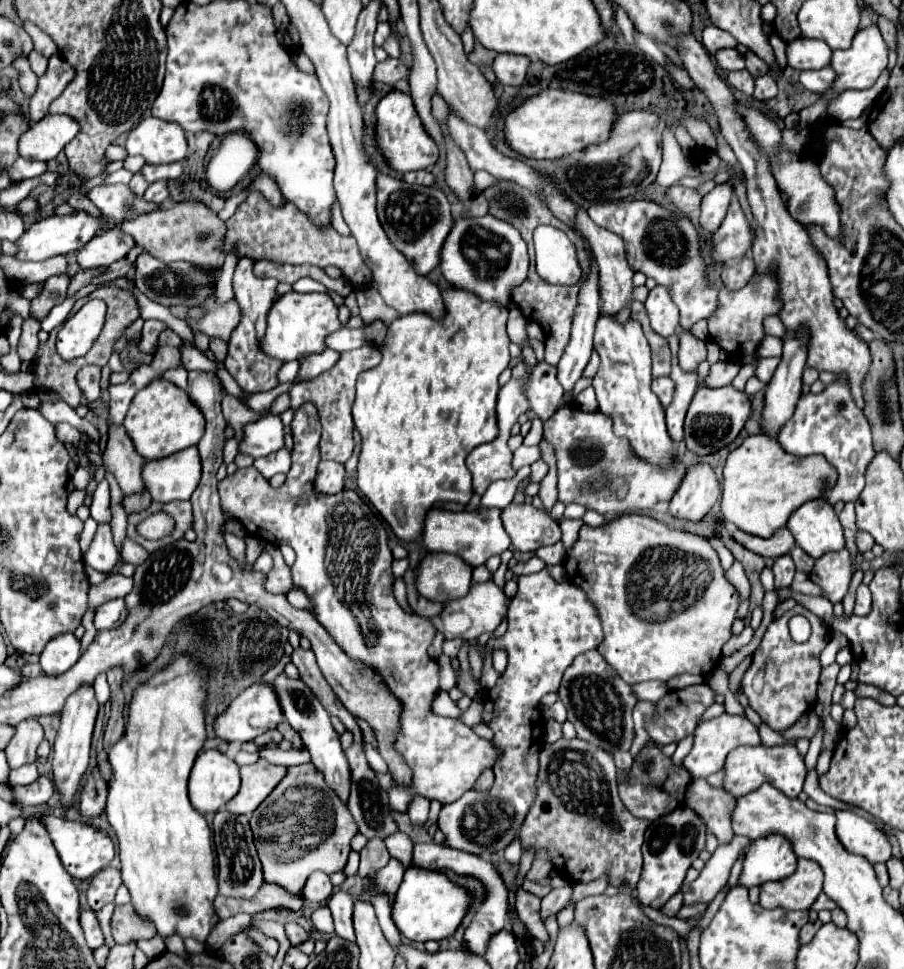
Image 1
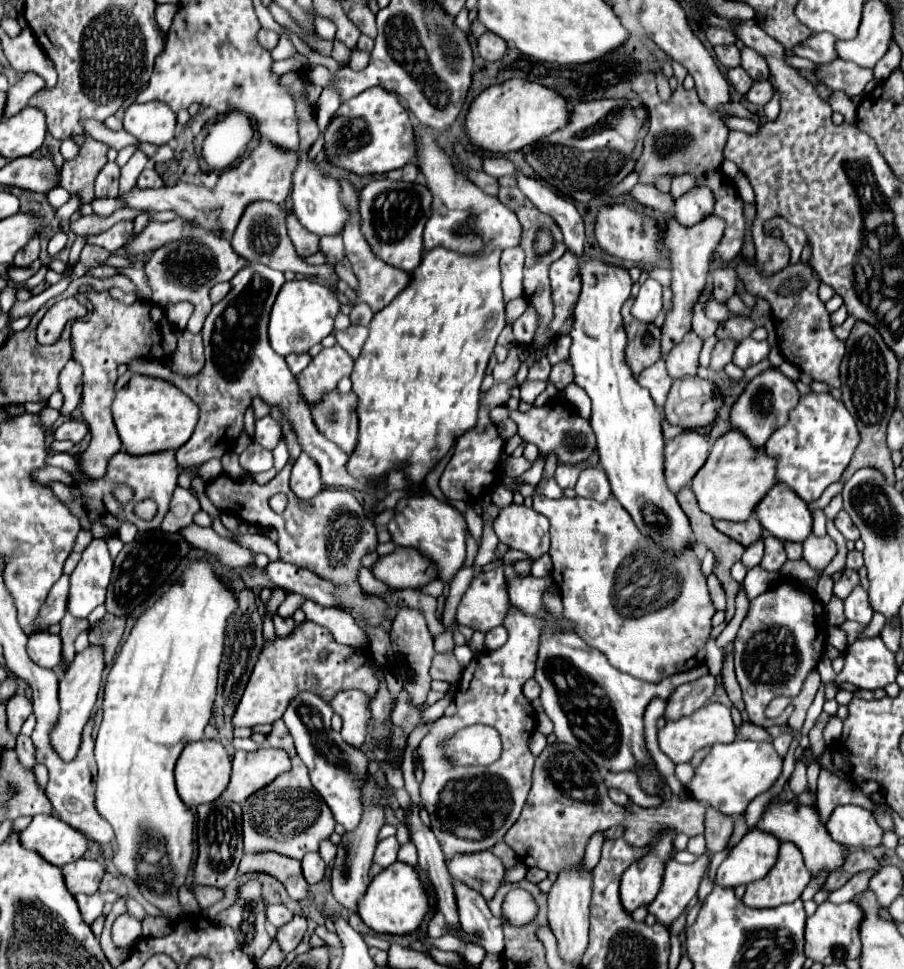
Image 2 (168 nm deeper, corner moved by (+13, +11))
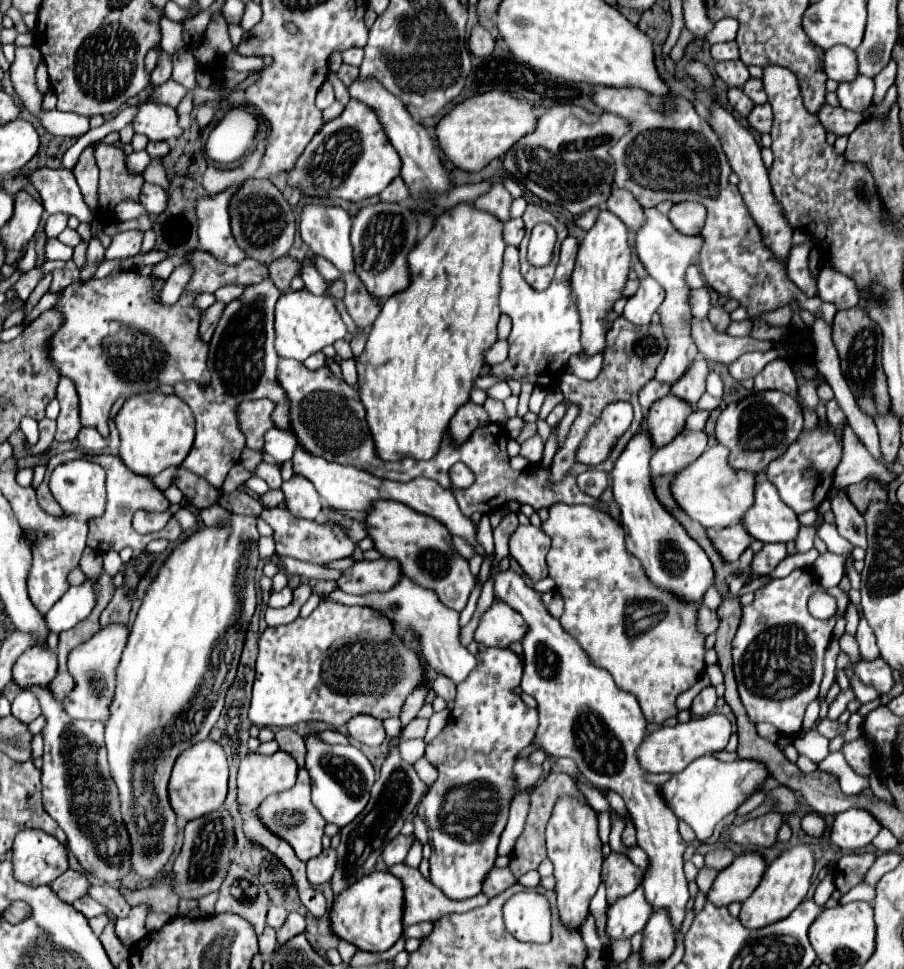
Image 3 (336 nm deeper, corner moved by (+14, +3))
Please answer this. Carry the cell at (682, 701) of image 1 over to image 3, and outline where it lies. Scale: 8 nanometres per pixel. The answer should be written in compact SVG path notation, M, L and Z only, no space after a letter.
M710 685L710 687L702 689L702 691L694 697L692 707L690 707L690 715L692 715L692 717L704 717L704 715L712 713L714 705L716 705L716 691L714 691L714 687Z

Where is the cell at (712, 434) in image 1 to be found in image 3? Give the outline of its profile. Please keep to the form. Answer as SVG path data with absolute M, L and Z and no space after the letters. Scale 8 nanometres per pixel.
M668 393L650 407L642 427L650 431L656 447L662 447L684 429L684 423L692 411L694 407L688 405L688 401L680 401L678 397L672 397L672 393Z

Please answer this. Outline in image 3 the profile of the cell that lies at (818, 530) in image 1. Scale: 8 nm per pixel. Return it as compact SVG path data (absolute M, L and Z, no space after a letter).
M768 481L756 483L756 501L742 517L746 531L762 543L788 543L794 541L800 521Z

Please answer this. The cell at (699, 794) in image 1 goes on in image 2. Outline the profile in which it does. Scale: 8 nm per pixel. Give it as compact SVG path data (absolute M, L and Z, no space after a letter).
M707 809L707 823L705 823L705 839L707 839L707 851L723 851L731 839L733 833L733 819L721 817L719 813L713 813L713 809Z

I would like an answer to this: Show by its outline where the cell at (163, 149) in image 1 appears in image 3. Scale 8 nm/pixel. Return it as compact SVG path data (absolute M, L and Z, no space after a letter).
M144 103L134 119L134 133L146 135L150 141L168 141L182 135L176 109L158 103Z

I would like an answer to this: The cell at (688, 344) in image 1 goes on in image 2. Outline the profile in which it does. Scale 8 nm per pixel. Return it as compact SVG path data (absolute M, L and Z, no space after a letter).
M691 331L689 337L685 337L685 341L681 341L681 345L677 345L677 349L673 349L673 353L669 353L669 357L665 359L667 373L673 379L681 379L685 375L697 375L701 347L703 341Z

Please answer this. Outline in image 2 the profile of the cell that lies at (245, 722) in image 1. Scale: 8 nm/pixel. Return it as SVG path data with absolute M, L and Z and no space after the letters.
M305 619L287 637L275 637L275 641L263 643L249 685L233 715L233 725L255 727L261 723L273 723L283 717L287 705L301 691L311 691L329 703L339 691L345 689L361 689L371 697L377 693L379 679L369 653L365 657L363 647L337 643L329 629Z

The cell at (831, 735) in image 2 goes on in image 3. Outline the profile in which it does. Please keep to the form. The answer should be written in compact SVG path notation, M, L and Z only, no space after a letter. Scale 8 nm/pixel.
M808 731L808 733L800 735L794 741L794 747L798 749L798 753L806 755L808 759L812 759L816 763L830 755L830 747L828 745L830 745L830 741L826 737L822 737L820 733L816 733L816 731Z

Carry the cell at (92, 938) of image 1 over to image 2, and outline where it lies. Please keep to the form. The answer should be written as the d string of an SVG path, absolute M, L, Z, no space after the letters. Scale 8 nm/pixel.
M97 891L97 893L93 893L93 895L83 895L83 893L79 893L79 895L75 895L75 899L77 899L77 903L79 903L79 911L81 911L85 923L93 923L93 921L103 913L105 903L115 903L115 901L119 899L119 895L113 893L113 891L107 891L107 893Z

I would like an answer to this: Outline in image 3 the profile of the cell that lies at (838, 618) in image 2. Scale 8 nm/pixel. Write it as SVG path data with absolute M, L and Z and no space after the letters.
M844 633L842 637L840 637L840 649L844 651L844 653L848 653L850 655L850 663L856 663L856 661L860 661L860 651L858 651L858 645L856 645L856 637L854 635L850 635L850 633Z

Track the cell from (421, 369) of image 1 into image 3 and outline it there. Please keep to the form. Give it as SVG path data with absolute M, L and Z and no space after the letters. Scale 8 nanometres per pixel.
M460 203L452 209L448 209L444 215L438 217L438 221L434 223L432 231L426 235L426 239L418 241L416 249L412 249L412 253L408 255L408 265L410 265L410 273L412 273L412 283L386 299L386 303L382 305L382 311L378 315L378 319L372 325L372 331L368 335L366 341L366 349L360 357L356 357L356 367L358 367L358 391L360 391L360 399L366 407L366 421L374 439L374 447L376 447L376 455L382 461L398 461L404 457L412 457L412 459L432 459L438 451L440 451L440 443L444 439L444 433L448 431L448 423L454 417L454 413L458 411L458 407L462 407L464 403L470 401L470 391L474 387L474 381L480 377L482 367L486 365L484 355L486 351L496 343L496 325L498 325L498 317L500 317L500 309L498 309L498 293L500 293L500 267L502 267L502 253L504 253L504 241L502 241L502 221L498 221L496 217L492 217L490 213L478 211L476 207L470 207L468 203Z

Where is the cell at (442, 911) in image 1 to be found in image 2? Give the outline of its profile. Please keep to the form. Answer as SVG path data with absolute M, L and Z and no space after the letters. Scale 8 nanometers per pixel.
M401 861L385 867L379 875L375 875L367 885L365 895L357 903L357 915L361 921L379 935L407 935L417 931L425 919L427 909L427 893L423 891L415 869Z

